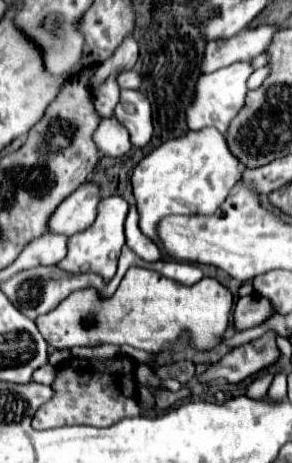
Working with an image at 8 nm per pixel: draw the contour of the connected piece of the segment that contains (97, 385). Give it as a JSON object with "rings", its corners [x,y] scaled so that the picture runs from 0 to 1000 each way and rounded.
{"rings":[[[404,769],[390,778],[274,778],[247,773],[226,786],[205,790],[199,816],[178,829],[192,842],[192,860],[178,868],[158,868],[123,890],[110,920],[123,929],[158,924],[199,924],[233,916],[301,916],[301,920],[377,920],[384,911],[404,911],[425,898],[452,894],[534,894],[527,886],[486,886],[466,860],[466,825],[452,808],[459,790],[425,769]]]}

